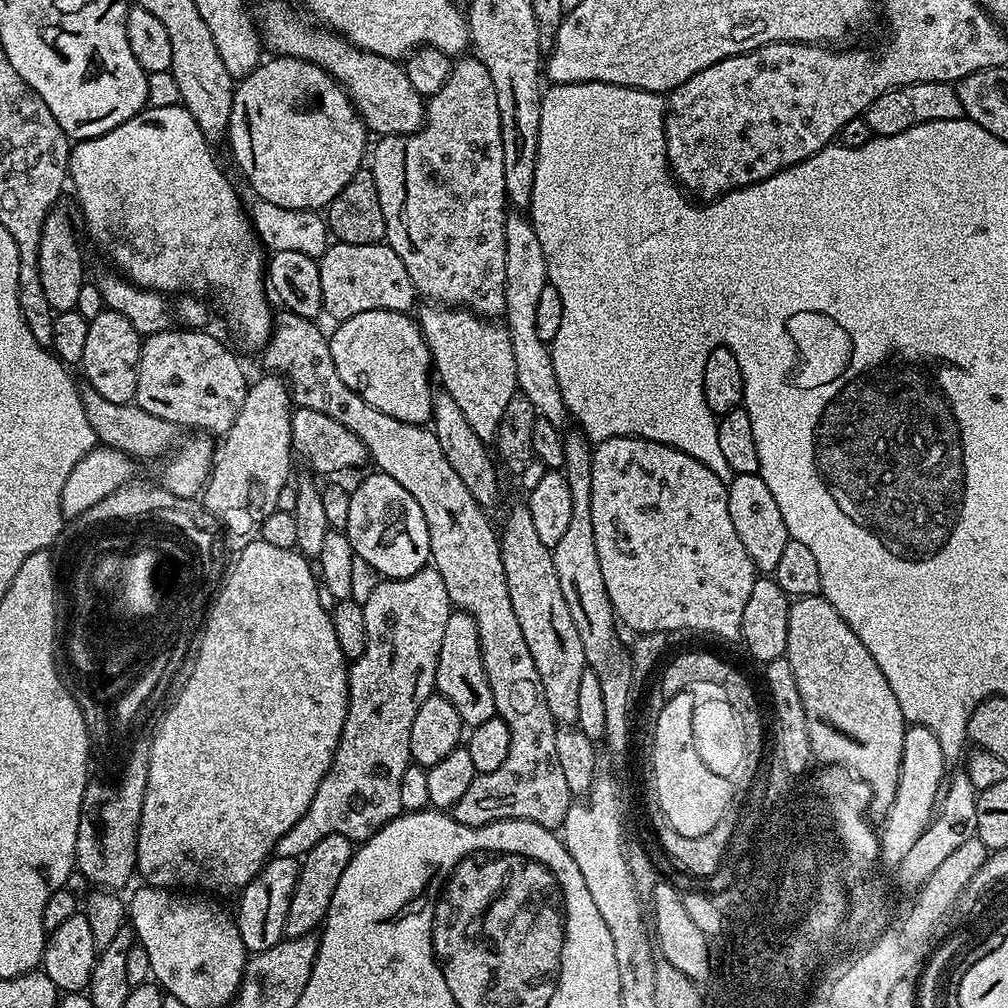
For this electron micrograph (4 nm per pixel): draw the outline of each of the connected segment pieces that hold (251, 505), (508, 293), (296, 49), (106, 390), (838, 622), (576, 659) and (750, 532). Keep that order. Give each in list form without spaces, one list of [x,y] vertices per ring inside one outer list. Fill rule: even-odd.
[[[264,374],[261,380],[251,381],[246,402],[242,402],[242,410],[238,410],[238,418],[234,418],[234,426],[225,432],[215,445],[212,458],[212,471],[208,474],[208,483],[202,489],[202,507],[222,529],[222,540],[227,551],[239,554],[243,548],[250,546],[261,535],[260,527],[276,512],[280,504],[280,495],[288,484],[288,475],[292,472],[292,413],[294,405],[292,393],[288,385],[279,375]]]
[[[512,212],[505,217],[504,233],[506,234],[506,278],[504,279],[504,311],[502,318],[505,328],[511,338],[511,346],[514,351],[514,368],[517,389],[521,395],[530,399],[536,408],[536,413],[543,420],[550,422],[552,426],[563,429],[566,422],[569,423],[570,417],[562,398],[561,387],[555,377],[554,364],[549,345],[540,337],[538,330],[535,329],[535,311],[538,310],[539,295],[545,289],[548,281],[548,263],[542,251],[542,244],[538,241],[537,234],[534,233],[531,221],[521,213]]]
[[[272,4],[264,12],[264,24],[262,22],[262,40],[268,48],[272,47],[271,50],[277,56],[293,56],[299,60],[309,60],[311,64],[317,64],[322,70],[326,70],[338,83],[340,83],[341,88],[343,88],[344,93],[346,93],[352,100],[352,104],[356,107],[356,112],[359,114],[361,120],[364,122],[364,127],[368,129],[369,133],[375,134],[377,137],[382,136],[408,136],[411,132],[417,132],[419,128],[424,127],[424,110],[426,107],[425,97],[418,94],[418,90],[414,90],[413,84],[410,82],[410,78],[404,73],[403,67],[397,61],[386,58],[385,56],[379,56],[373,52],[363,52],[360,48],[356,48],[349,42],[345,40],[343,36],[339,36],[338,33],[331,31],[323,26],[315,26],[316,28],[311,28],[310,25],[304,24],[304,20],[299,16],[301,13],[297,11],[295,7],[287,8],[284,4]]]
[[[107,310],[98,314],[98,318],[88,322],[88,329],[86,330],[86,350],[80,359],[82,369],[84,368],[83,379],[91,388],[98,390],[98,394],[102,394],[102,398],[106,398],[109,402],[133,403],[136,399],[136,367],[140,361],[141,343],[142,337],[134,330],[134,326],[130,326],[130,318],[122,318],[122,314]]]
[[[823,595],[802,596],[788,605],[788,650],[790,666],[794,666],[794,678],[798,681],[798,694],[802,694],[802,706],[806,706],[806,722],[810,730],[810,751],[817,761],[836,764],[842,758],[848,768],[864,779],[873,790],[871,811],[887,813],[896,797],[896,783],[900,777],[906,721],[886,674],[878,670],[878,662],[870,658],[870,650],[862,646],[858,634],[830,606]]]
[[[520,502],[508,512],[504,525],[499,525],[500,553],[502,566],[506,570],[506,590],[510,590],[510,602],[518,617],[522,638],[530,646],[530,658],[538,666],[538,678],[542,682],[542,694],[552,719],[560,726],[575,725],[578,718],[578,686],[582,674],[588,668],[586,650],[582,638],[578,638],[578,626],[566,606],[558,573],[554,571],[552,549],[547,548],[534,531],[527,503]]]
[[[759,474],[733,475],[727,485],[730,522],[734,522],[734,530],[738,530],[738,539],[742,541],[742,546],[746,546],[746,554],[750,554],[757,573],[775,573],[790,537],[786,522],[782,522],[782,510],[778,510],[778,502],[774,502],[774,494],[770,494],[770,486],[766,486]]]

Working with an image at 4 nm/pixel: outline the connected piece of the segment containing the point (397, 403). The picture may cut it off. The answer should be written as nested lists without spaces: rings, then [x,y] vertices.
[[[366,310],[366,314],[354,314],[354,318],[339,321],[335,327],[330,332],[328,345],[342,382],[346,382],[346,386],[350,386],[354,394],[370,402],[374,410],[382,410],[382,414],[390,414],[390,418],[398,418],[398,422],[427,425],[432,418],[434,399],[434,384],[430,379],[433,371],[432,352],[424,341],[424,335],[420,333],[419,323],[406,312]]]

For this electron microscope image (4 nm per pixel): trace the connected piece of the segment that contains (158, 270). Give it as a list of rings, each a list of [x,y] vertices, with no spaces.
[[[179,103],[172,106],[158,106],[157,108],[146,106],[134,118],[122,122],[122,126],[114,126],[106,134],[98,138],[81,140],[71,145],[68,153],[68,175],[70,184],[76,187],[76,200],[80,203],[80,212],[84,215],[84,224],[92,235],[92,240],[108,255],[108,260],[113,269],[131,284],[137,284],[139,288],[149,288],[152,292],[161,294],[195,294],[200,298],[208,297],[213,305],[220,307],[224,320],[236,331],[238,339],[242,340],[246,347],[263,349],[272,336],[274,327],[274,311],[268,305],[269,293],[266,291],[266,252],[262,247],[260,239],[256,237],[256,230],[252,226],[249,213],[240,205],[240,196],[236,193],[234,185],[228,181],[226,173],[220,169],[216,161],[213,145],[208,143],[202,130],[198,130],[198,122],[186,110],[184,105]]]

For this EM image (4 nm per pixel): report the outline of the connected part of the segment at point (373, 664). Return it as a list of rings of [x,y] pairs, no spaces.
[[[426,566],[418,570],[418,574],[410,574],[410,578],[381,579],[363,605],[366,650],[358,659],[351,661],[348,669],[348,713],[342,726],[342,738],[330,770],[326,778],[322,778],[314,794],[314,802],[310,802],[310,810],[306,810],[306,814],[302,814],[302,818],[298,818],[298,822],[294,822],[282,838],[278,838],[275,855],[302,858],[330,834],[342,834],[347,840],[363,842],[382,830],[382,826],[389,824],[395,816],[401,815],[400,782],[402,774],[406,774],[408,765],[412,763],[410,730],[422,702],[434,695],[442,634],[454,606],[446,594],[442,574],[438,574],[434,566]]]

